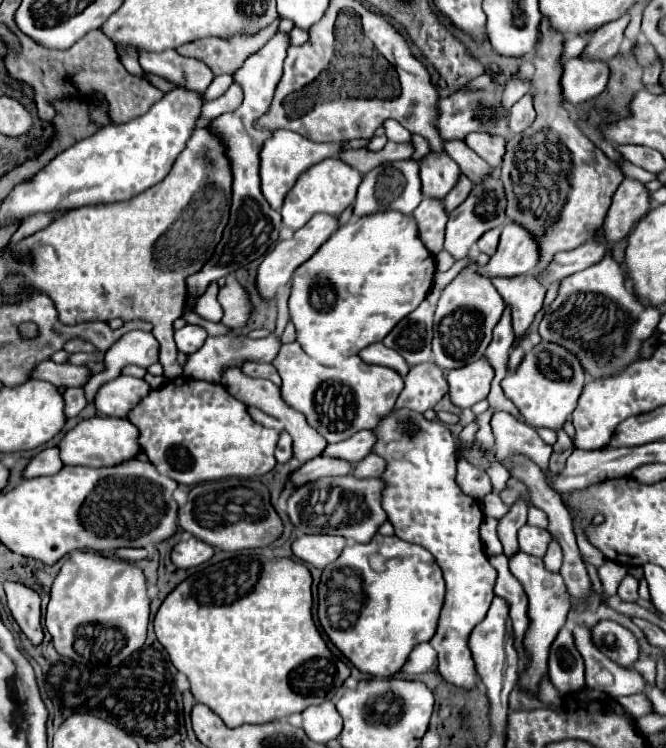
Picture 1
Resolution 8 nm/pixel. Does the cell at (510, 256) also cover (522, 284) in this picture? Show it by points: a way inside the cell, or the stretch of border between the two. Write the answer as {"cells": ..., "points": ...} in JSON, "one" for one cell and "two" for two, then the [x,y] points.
{"cells":"two","points":[[490,278],[498,276],[514,277],[525,273],[534,274]]}

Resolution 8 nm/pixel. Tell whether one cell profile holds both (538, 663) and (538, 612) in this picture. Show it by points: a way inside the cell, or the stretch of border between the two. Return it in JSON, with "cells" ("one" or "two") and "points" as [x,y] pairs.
{"cells":"one","points":[[538,638]]}

